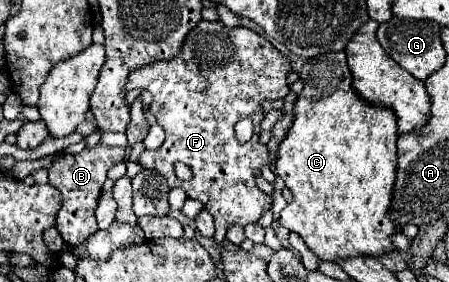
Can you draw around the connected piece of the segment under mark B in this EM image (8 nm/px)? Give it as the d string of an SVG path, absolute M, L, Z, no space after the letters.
M97 145L93 149L83 149L77 155L61 155L51 163L49 183L59 189L63 197L61 209L57 213L57 229L65 243L79 247L85 243L85 239L89 239L89 235L93 235L93 231L99 229L95 221L95 207L101 195L101 187L107 181L107 171L121 161L125 161L125 149Z

